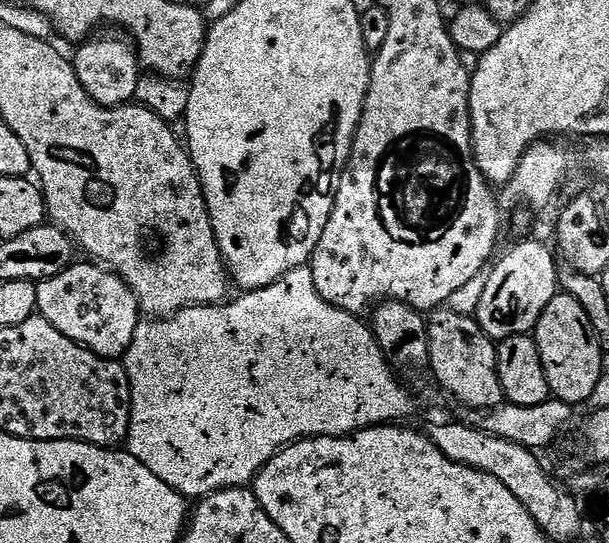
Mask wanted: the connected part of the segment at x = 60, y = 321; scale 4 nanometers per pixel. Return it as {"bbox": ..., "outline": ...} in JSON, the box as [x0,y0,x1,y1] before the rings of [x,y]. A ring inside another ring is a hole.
{"bbox":[38,263,141,358],"outline":[[[73,263],[57,275],[38,282],[38,316],[49,319],[49,323],[53,323],[53,327],[57,327],[57,331],[61,331],[61,335],[65,335],[77,344],[85,346],[90,353],[96,353],[99,357],[122,358],[133,343],[133,335],[137,331],[141,320],[139,300],[135,298],[128,285],[110,269],[98,263],[79,264]]]}

